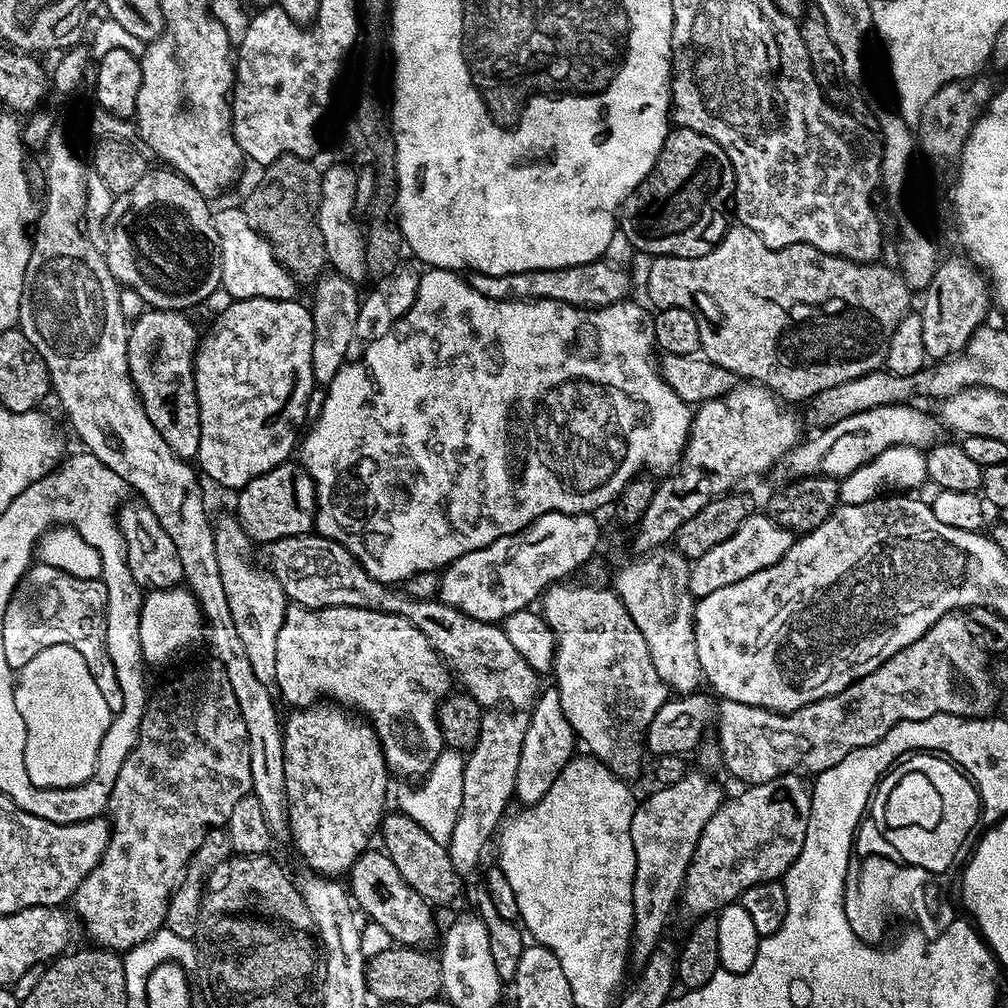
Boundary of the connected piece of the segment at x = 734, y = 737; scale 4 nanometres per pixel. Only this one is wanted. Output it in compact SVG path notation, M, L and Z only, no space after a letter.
M949 614L930 626L930 630L926 630L918 642L910 642L910 646L883 660L873 672L846 686L846 690L807 704L804 708L793 712L771 712L721 699L718 743L724 756L723 767L728 768L730 775L745 780L743 783L748 786L770 782L786 772L797 770L819 774L842 762L846 754L878 742L901 720L925 720L939 712L969 718L991 717L998 701L998 685L990 664L988 668L988 660L989 653L983 652L978 642L974 642L967 619L960 614Z

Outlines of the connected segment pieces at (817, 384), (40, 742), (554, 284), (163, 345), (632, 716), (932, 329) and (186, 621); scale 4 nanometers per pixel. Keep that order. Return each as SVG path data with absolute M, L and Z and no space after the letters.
M738 222L733 223L729 227L728 231L724 233L720 238L719 244L714 246L714 250L710 250L710 254L702 254L698 258L678 258L677 256L658 256L651 261L652 264L648 268L648 296L656 303L657 309L662 308L685 308L690 310L694 314L694 318L698 318L698 334L700 335L700 352L702 353L705 360L714 362L718 366L726 366L726 370L730 370L737 378L743 378L748 382L755 382L764 385L771 392L775 392L777 397L784 402L792 402L788 400L804 400L803 402L811 401L813 396L818 395L822 390L830 390L830 386L838 386L842 382L850 382L854 378L862 378L866 374L875 372L885 367L885 360L887 358L887 346L890 344L890 340L895 334L898 324L902 322L905 315L911 313L914 308L912 306L912 297L914 292L908 287L906 281L904 281L903 274L895 267L887 268L884 262L873 262L871 264L859 264L853 260L847 260L841 256L835 256L834 254L826 254L822 250L818 250L814 246L809 244L784 244L779 248L771 248L766 246L766 242L762 242L762 238L758 234L754 234L754 230L750 230L746 226L742 226Z
M50 646L19 669L16 677L15 705L26 725L28 772L35 785L64 787L85 779L94 770L97 745L112 712L99 693L85 658L72 646Z
M601 258L592 264L570 266L558 270L526 270L518 274L482 274L469 271L466 279L468 285L482 298L495 300L554 300L566 302L576 308L601 308L617 304L625 299L628 292L628 276L623 267Z
M148 308L139 317L131 321L128 329L128 369L132 375L132 384L136 387L136 393L140 395L142 406L146 410L148 417L154 422L154 430L158 430L158 434L162 434L162 438L166 438L170 450L174 450L176 456L180 457L181 460L191 461L195 457L198 442L200 441L200 411L198 410L198 398L196 397L196 387L194 386L194 366L192 365L192 361L196 359L198 335L196 336L195 322L188 316L191 315L187 311L175 312L165 308Z
M557 582L542 597L542 615L545 622L548 623L549 630L554 634L556 639L556 655L552 657L552 672L556 680L554 686L558 690L558 698L562 702L562 712L566 714L566 718L570 722L572 729L576 731L576 739L581 745L584 744L589 748L591 755L595 759L608 765L608 769L612 771L612 775L621 778L629 778L640 768L640 748L642 752L642 744L636 739L643 737L648 731L648 724L658 714L658 710L670 698L670 689L666 682L662 682L662 678L658 678L658 670L654 670L654 662L650 662L650 646L646 646L646 638L642 638L642 630L638 630L638 626L634 626L634 618L630 618L630 614L626 610L626 606L620 601L620 597L615 591L608 586L597 586L592 582L583 582L584 584L572 584L573 582Z
M963 255L941 259L936 266L936 274L926 289L924 305L918 308L922 318L923 345L927 359L943 362L959 356L970 342L974 330L985 323L988 307L994 301L990 291L990 281L971 260Z
M187 587L153 588L143 597L138 622L138 638L140 639L140 653L144 656L145 665L168 664L183 648L188 648L191 644L198 643L199 640L201 643L205 636L204 616L200 613L194 594L188 591Z

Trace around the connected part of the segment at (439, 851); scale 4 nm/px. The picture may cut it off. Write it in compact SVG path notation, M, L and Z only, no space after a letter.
M399 810L389 811L380 822L378 836L379 839L384 839L382 850L388 855L390 862L398 866L398 874L402 874L402 878L406 878L406 882L414 890L418 890L418 894L422 894L422 898L429 904L452 904L456 899L461 899L466 884L452 871L447 847L434 842L434 838L430 838L430 834L426 834L426 830L422 830L422 826L414 822L414 818Z

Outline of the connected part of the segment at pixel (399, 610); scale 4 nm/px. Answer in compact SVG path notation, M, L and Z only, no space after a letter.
M319 534L278 538L267 545L267 571L280 583L285 597L301 608L361 608L401 616L410 621L434 646L436 653L448 665L451 675L460 679L459 687L473 696L480 707L496 710L507 706L512 710L524 710L538 695L538 673L514 650L499 623L475 620L454 606L446 606L439 598L419 600L410 598L399 587L378 582L338 542Z

